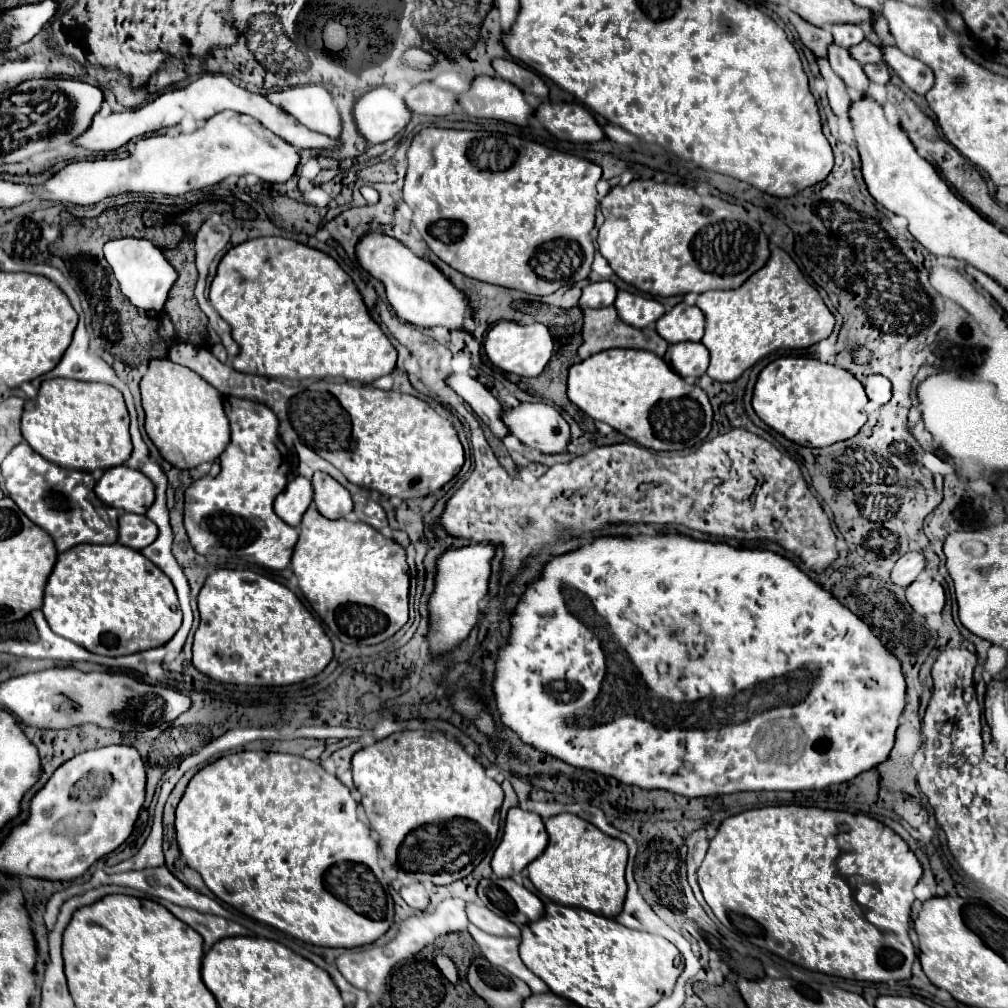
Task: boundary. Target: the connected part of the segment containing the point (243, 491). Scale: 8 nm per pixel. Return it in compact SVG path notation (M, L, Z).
M224 395L224 411L230 419L230 443L220 455L218 477L194 481L184 497L184 527L190 545L198 555L238 557L248 563L282 571L290 565L298 531L286 525L272 509L278 493L284 491L287 461L292 453L278 435L278 417L262 403Z

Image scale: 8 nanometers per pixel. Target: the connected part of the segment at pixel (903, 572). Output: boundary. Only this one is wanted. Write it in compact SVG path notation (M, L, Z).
M910 551L910 553L902 555L902 557L896 561L896 565L894 565L892 573L890 573L890 579L892 579L892 583L896 583L898 587L906 589L906 587L918 577L918 573L924 569L924 565L926 565L924 555Z

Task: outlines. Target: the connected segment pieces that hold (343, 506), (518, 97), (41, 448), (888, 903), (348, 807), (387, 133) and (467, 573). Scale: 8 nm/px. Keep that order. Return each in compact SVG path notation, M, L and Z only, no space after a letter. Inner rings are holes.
M316 471L314 477L312 477L312 489L314 489L316 509L324 517L342 519L352 511L352 497L330 475L324 475L322 471Z
M476 77L472 89L458 97L458 103L472 117L500 119L518 127L528 127L534 107L524 99L524 93L502 79Z
M46 379L40 385L38 397L24 405L22 435L44 459L66 469L92 473L94 469L110 469L128 461L132 453L128 421L124 397L116 387L70 379Z
M797 805L762 807L762 809L744 811L740 815L732 815L728 819L724 819L720 823L714 839L710 839L708 853L698 869L698 885L704 893L706 903L712 907L714 915L722 921L722 925L726 925L728 929L736 927L738 931L742 931L748 937L750 943L786 959L786 961L792 961L804 969L820 971L826 975L836 975L836 977L846 977L846 979L872 981L872 983L902 981L902 979L910 979L910 975L912 975L912 963L916 959L916 953L914 953L914 943L910 941L908 931L910 931L912 903L916 901L912 889L920 877L922 877L922 865L918 863L916 855L908 849L904 839L900 835L896 835L892 829L888 829L886 825L882 825L866 815L852 815L852 813L842 813L842 811Z
M244 751L238 755L224 755L214 763L208 763L192 777L192 781L186 787L186 793L182 795L176 807L176 841L186 863L202 875L204 883L218 899L236 907L248 917L260 923L266 923L270 927L276 927L304 943L318 945L318 947L360 947L360 945L374 943L392 925L394 903L388 887L382 883L382 869L378 867L378 843L370 835L368 825L358 817L358 807L348 787L344 787L338 781L338 777L326 773L318 763L308 761L304 757L284 755L284 753Z
M376 87L356 101L354 119L358 131L368 139L368 143L376 145L392 139L400 129L404 129L412 119L412 111L394 89Z
M468 545L456 551L446 551L438 559L438 573L436 573L436 587L428 601L430 607L430 653L442 655L446 651L452 651L456 645L460 645L470 629L476 625L480 615L480 601L484 599L488 591L488 579L490 579L490 559L494 555L494 545Z

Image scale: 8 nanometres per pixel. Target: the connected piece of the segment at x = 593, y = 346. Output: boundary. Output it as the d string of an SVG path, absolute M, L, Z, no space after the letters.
M602 307L602 309L584 309L584 329L582 329L582 335L584 335L584 343L582 347L578 349L578 355L582 359L588 359L590 355L596 355L600 351L606 351L606 349L614 349L614 347L624 347L624 349L644 349L644 351L652 351L656 355L664 355L666 353L666 347L668 347L668 341L664 341L656 329L652 327L646 327L646 329L636 329L628 323L624 323L616 309L614 307Z

